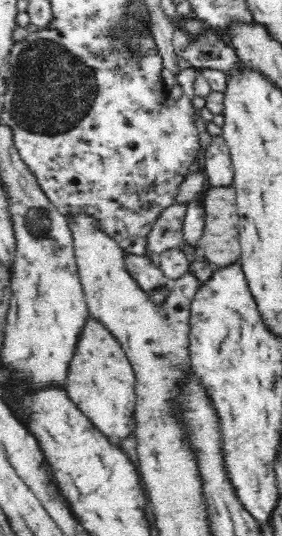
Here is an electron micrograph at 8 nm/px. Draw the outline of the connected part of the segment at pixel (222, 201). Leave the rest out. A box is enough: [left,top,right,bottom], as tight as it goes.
[199,187,241,268]

